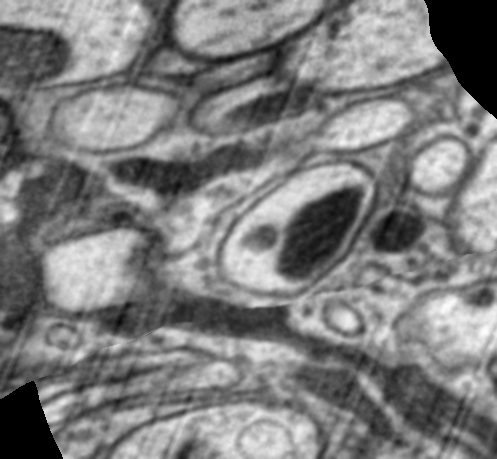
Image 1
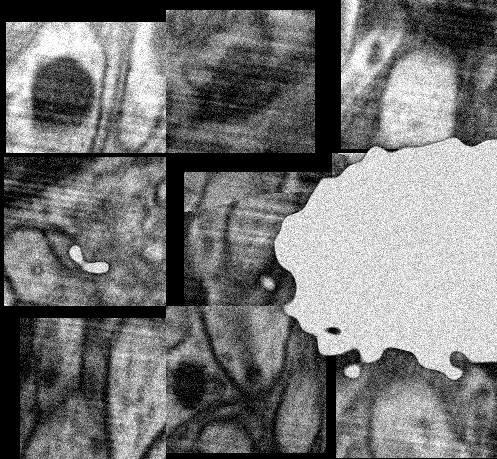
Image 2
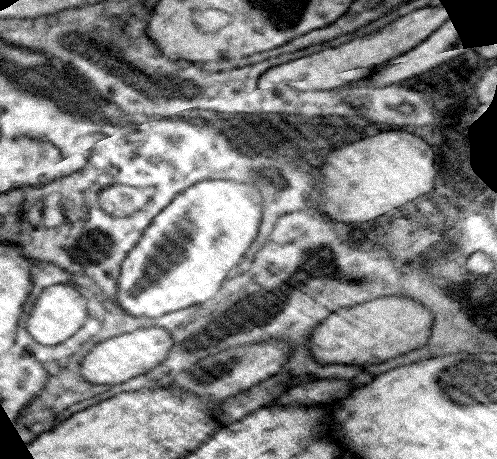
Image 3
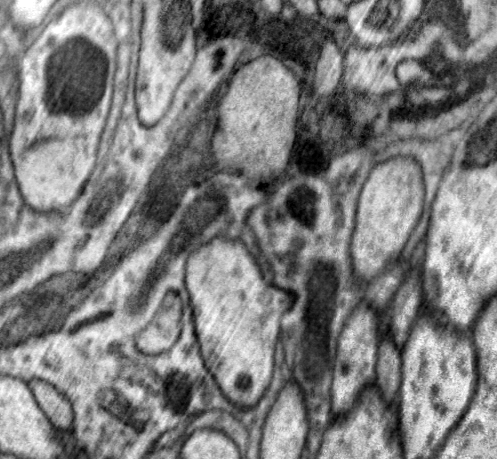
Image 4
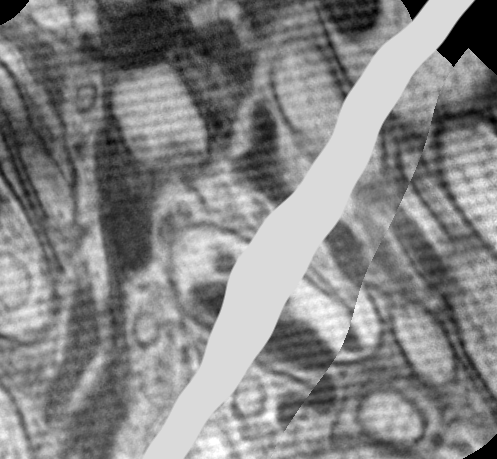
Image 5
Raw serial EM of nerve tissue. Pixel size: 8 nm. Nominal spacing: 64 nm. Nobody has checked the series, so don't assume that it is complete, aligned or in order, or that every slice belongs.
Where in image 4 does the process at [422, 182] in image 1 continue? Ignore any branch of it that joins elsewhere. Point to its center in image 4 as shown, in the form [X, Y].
[212, 458]

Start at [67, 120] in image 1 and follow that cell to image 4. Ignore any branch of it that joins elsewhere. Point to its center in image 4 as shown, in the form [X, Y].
[393, 200]

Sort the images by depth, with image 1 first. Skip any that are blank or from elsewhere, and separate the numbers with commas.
1, 5, 3, 2, 4

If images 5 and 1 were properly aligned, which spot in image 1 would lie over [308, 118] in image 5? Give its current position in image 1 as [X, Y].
[141, 124]

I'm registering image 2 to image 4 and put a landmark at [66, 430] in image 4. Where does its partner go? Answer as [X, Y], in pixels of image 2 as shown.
[87, 282]

